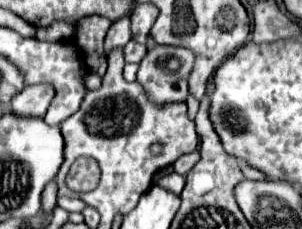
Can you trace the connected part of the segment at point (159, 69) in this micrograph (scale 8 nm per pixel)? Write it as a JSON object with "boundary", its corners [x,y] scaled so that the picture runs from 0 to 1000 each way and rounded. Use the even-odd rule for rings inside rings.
{"boundary":[[[503,201],[464,271],[457,358],[483,393],[483,428],[517,463],[550,463],[570,445],[616,445],[623,419],[623,332],[642,297],[642,236],[609,201]]]}

